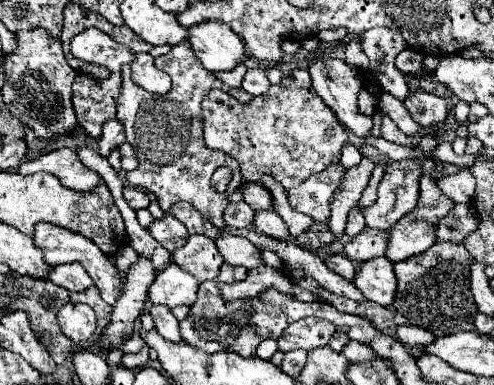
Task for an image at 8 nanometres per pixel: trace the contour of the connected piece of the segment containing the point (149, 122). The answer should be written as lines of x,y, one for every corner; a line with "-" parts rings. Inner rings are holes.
188,41
174,45
166,55
158,57
156,67
172,77
172,89
166,95
144,91
130,79
130,65
122,67
122,91
118,97
116,117
124,123
126,141
136,147
134,151
140,161
134,171
126,173
126,179
130,185
156,195
164,211
168,211
178,201
186,201
194,205
214,227
224,229
226,221
222,215
230,205
230,193
234,193
234,189
242,185
242,175
240,165
238,161
234,161
234,157
226,155
224,151
206,147
202,137
204,121
200,103
210,89
222,89
226,93
232,93
232,89
228,85
222,85
222,81
214,73
202,69
-
222,165
232,169
232,181
226,193
216,193
216,189
212,189
210,185
210,177

